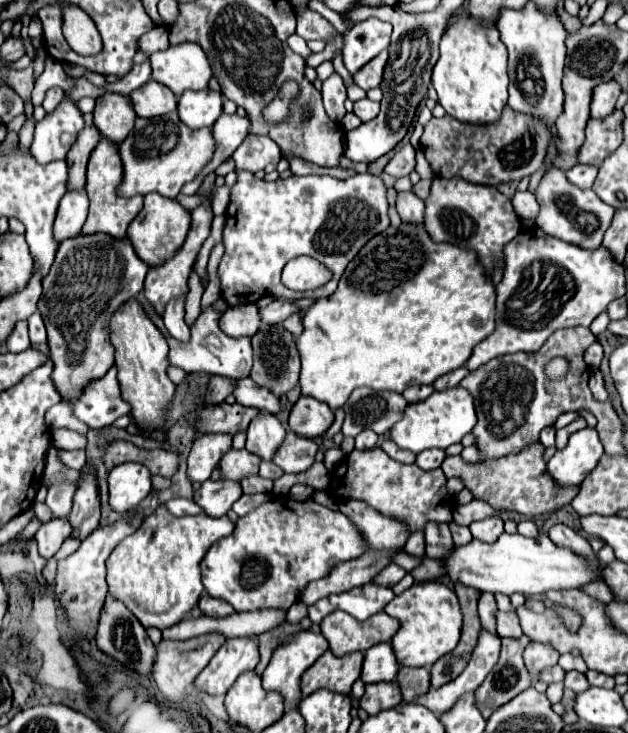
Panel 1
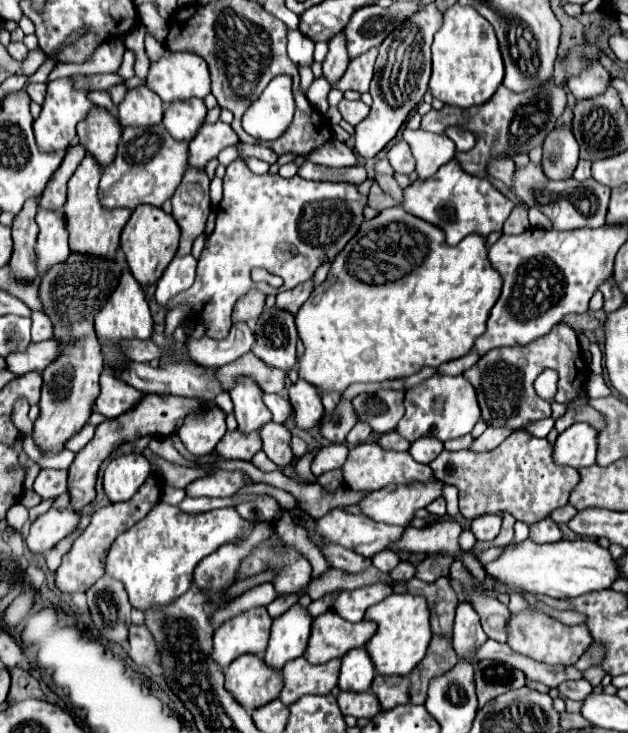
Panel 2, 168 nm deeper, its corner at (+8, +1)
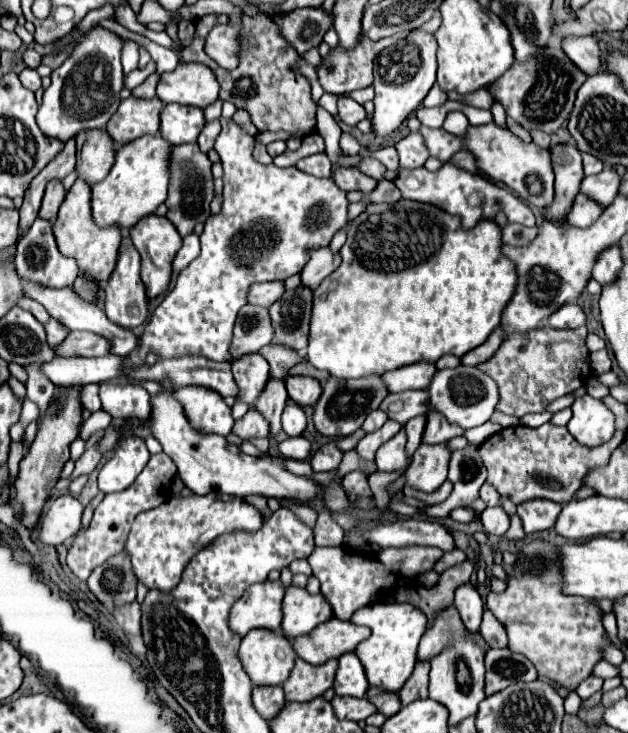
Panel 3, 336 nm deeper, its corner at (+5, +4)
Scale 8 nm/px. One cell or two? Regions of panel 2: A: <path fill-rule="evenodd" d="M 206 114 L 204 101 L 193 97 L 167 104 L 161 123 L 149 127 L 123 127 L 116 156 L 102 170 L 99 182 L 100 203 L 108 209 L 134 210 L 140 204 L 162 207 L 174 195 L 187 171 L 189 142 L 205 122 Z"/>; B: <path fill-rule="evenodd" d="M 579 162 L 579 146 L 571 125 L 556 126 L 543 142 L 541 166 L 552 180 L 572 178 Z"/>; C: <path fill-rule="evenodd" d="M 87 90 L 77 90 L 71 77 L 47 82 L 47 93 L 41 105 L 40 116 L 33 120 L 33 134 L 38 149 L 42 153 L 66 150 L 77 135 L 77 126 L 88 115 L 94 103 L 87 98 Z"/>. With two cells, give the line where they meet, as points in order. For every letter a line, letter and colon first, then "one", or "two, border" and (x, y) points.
A: two, border (161, 122), (174, 138), (189, 141)
B: one
C: one

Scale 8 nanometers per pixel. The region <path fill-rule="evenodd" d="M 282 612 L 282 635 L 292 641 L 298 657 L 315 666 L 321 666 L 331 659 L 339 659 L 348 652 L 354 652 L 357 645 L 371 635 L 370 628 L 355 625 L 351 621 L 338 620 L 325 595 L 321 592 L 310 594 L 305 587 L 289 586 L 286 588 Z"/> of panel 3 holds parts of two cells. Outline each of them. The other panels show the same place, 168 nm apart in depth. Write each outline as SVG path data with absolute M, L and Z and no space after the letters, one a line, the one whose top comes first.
M289 586L282 601L282 635L288 640L309 634L315 627L335 616L325 595L310 594L305 587Z
M335 616L327 623L311 630L309 634L297 636L292 640L298 657L321 666L331 659L339 659L343 654L354 652L357 645L371 635L370 628L358 626L351 621L338 620Z

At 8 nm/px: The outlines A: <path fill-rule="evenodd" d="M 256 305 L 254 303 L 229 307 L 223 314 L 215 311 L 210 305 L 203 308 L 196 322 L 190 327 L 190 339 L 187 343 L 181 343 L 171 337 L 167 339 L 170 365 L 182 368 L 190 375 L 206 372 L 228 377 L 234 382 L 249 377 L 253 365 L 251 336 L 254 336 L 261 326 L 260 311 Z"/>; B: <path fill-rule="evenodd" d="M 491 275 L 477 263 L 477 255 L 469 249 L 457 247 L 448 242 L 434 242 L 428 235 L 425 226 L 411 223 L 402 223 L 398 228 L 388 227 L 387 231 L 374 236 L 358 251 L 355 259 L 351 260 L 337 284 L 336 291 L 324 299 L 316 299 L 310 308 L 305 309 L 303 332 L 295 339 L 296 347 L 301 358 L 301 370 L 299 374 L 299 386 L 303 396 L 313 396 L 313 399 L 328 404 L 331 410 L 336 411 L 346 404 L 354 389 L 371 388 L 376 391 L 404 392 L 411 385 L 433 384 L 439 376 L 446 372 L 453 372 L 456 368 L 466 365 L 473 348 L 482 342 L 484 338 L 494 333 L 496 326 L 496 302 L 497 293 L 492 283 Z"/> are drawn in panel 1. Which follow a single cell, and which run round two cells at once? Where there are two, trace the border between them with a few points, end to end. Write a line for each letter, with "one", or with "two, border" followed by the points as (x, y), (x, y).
A: two, border (221, 314), (218, 326), (226, 334), (232, 337), (246, 335), (250, 338)
B: one

